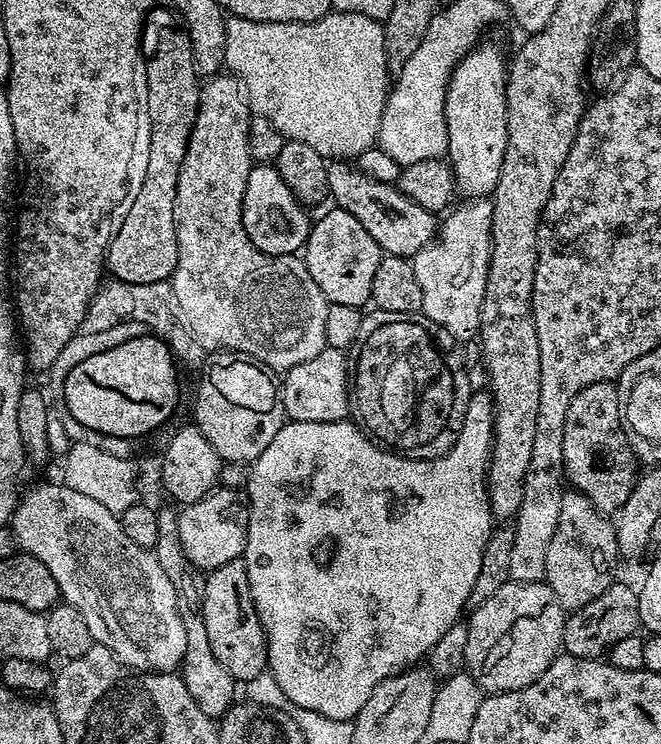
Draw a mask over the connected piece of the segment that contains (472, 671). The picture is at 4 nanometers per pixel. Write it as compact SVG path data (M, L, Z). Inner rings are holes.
M512 580L502 586L502 590L494 590L494 594L490 594L490 598L486 598L486 602L482 602L476 608L471 609L470 615L467 617L469 634L466 637L466 650L464 656L464 665L469 676L474 678L474 682L480 688L481 693L495 694L497 692L513 692L514 690L522 690L526 686L530 686L530 682L534 682L545 672L546 669L555 662L556 657L562 652L562 630L566 613L564 608L558 602L558 598L554 598L554 590L550 590L547 582L535 584L534 582L518 582Z

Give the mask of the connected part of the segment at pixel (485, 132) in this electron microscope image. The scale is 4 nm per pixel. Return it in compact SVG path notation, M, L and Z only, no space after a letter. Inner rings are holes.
M480 42L458 61L446 90L444 113L448 131L446 159L452 166L456 190L464 198L488 198L498 186L502 158L506 158L508 111L506 56L496 44Z

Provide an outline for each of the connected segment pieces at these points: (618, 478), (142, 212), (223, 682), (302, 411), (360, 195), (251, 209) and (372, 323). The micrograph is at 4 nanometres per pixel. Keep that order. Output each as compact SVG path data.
M613 381L594 382L594 386L586 386L570 402L562 434L562 472L567 483L569 480L569 485L588 498L599 512L619 513L638 479L638 472L632 469L634 448L632 452L628 440L630 436L620 415L620 390Z
M157 6L148 11L140 30L140 54L144 57L148 113L152 119L150 162L146 166L142 190L138 190L138 198L134 198L134 206L130 206L130 214L126 214L126 222L122 222L108 247L106 268L117 280L168 280L178 262L174 222L178 174L198 114L202 80L196 70L188 27L175 8Z
M161 507L156 513L158 538L154 551L162 570L166 570L166 578L170 578L170 583L174 585L178 610L182 614L182 626L186 626L186 654L182 665L186 690L190 690L190 698L198 702L202 714L219 718L228 713L237 699L238 682L230 674L230 670L226 670L226 666L222 666L222 662L214 658L214 650L210 650L210 638L206 638L206 626L202 622L202 598L206 576L201 569L194 566L194 562L190 562L190 558L186 558L186 550L182 550L182 538L178 538L178 512L175 507L172 508Z
M325 347L314 358L298 362L282 376L284 415L298 422L338 422L350 416L350 360L339 348Z
M347 159L329 163L327 170L328 196L336 199L333 200L335 207L346 210L346 214L354 214L354 218L358 218L358 222L362 222L362 227L370 233L370 238L378 242L381 253L411 258L436 239L437 217L422 210L418 202L410 202L396 184L383 184L370 178Z
M268 162L253 163L242 194L242 226L255 248L271 256L299 253L308 243L308 231L313 225L313 221L308 220L308 212L275 166Z
M369 311L365 315L356 360L354 356L354 412L360 415L359 423L381 445L408 457L409 460L433 460L446 454L454 446L464 425L468 403L474 389L464 369L461 345L438 322L415 312Z

